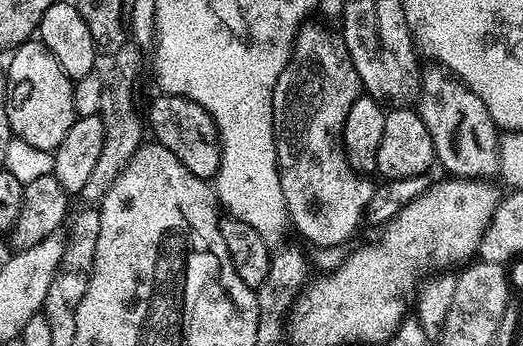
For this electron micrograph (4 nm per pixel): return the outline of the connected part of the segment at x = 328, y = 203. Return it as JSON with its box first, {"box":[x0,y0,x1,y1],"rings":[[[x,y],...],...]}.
{"box":[274,26,376,248],"rings":[[[299,26],[290,60],[280,72],[274,89],[274,147],[286,212],[293,229],[298,229],[314,248],[349,243],[354,228],[363,221],[365,205],[376,187],[374,182],[370,183],[369,177],[360,176],[352,169],[342,147],[344,120],[348,120],[352,104],[356,104],[363,94],[362,81],[352,64],[352,56],[348,56],[341,33],[326,26]]]}

